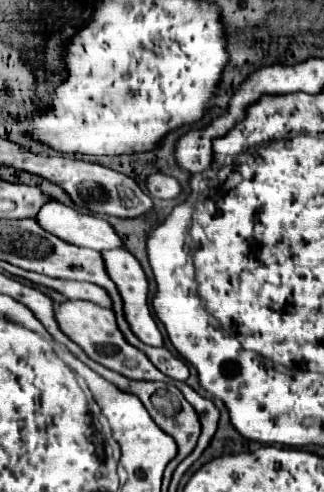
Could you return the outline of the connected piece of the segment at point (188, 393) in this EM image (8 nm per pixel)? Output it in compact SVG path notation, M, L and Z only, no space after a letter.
M177 383L177 387L179 387L181 393L185 395L185 399L193 405L193 409L197 411L199 421L201 421L201 437L199 437L199 441L197 441L195 451L189 455L189 459L199 459L199 455L203 453L203 449L209 445L211 437L215 435L217 421L219 421L219 411L217 411L217 407L213 405L211 399L201 397L201 395L195 393L187 383Z

